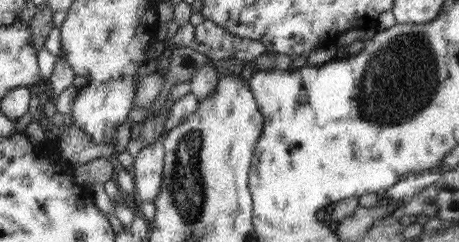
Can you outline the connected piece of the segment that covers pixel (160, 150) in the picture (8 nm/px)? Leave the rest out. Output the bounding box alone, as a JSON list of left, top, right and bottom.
[134,143,166,201]

